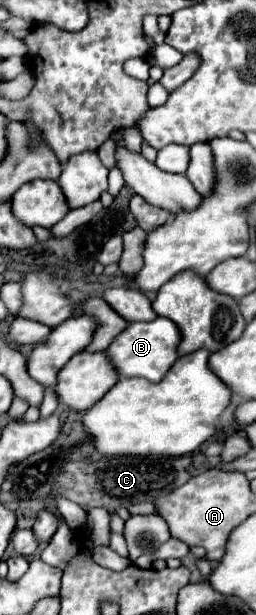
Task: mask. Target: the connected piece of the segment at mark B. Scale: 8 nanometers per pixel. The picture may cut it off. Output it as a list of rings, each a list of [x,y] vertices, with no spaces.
[[[156,318],[152,322],[132,322],[106,350],[114,368],[126,378],[146,378],[150,382],[160,382],[172,364],[178,360],[176,346],[180,344],[180,330],[168,318]]]

